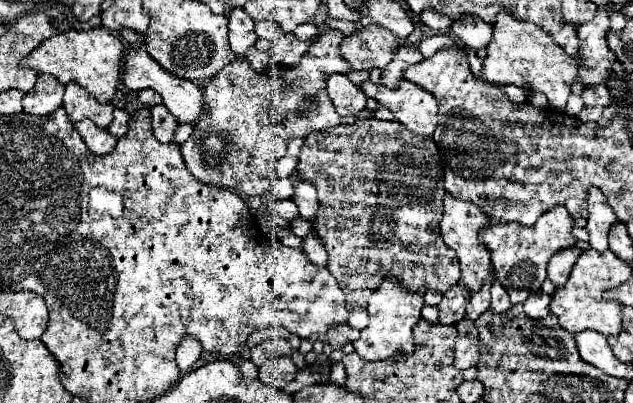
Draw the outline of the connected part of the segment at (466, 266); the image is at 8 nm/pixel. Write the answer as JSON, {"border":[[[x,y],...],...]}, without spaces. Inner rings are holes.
{"border":[[[445,194],[443,198],[445,208],[443,208],[443,220],[439,224],[441,236],[445,240],[445,244],[455,250],[457,260],[461,264],[461,278],[459,278],[459,286],[465,286],[471,292],[481,290],[481,286],[489,280],[489,276],[493,274],[493,266],[489,260],[489,252],[485,252],[485,246],[481,246],[479,242],[479,232],[485,228],[485,216],[481,214],[481,208],[473,206],[471,202],[461,202],[455,198],[449,198],[449,194]]]}

